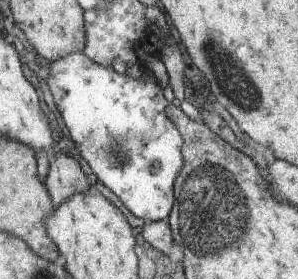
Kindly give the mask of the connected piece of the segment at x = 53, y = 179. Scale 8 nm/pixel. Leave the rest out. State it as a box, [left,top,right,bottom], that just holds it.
[46,148,90,207]

